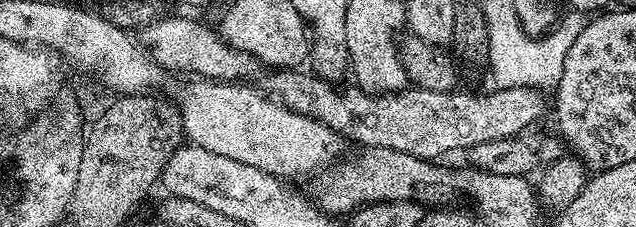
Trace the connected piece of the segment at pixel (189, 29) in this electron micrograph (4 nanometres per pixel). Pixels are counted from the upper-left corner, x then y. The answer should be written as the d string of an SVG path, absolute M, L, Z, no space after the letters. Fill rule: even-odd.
M171 16L168 20L162 18L142 29L142 47L168 73L196 72L196 77L220 82L247 82L250 76L258 77L261 65L257 58L245 54L229 46L217 35L214 27L206 28L197 20L186 20L183 16Z

